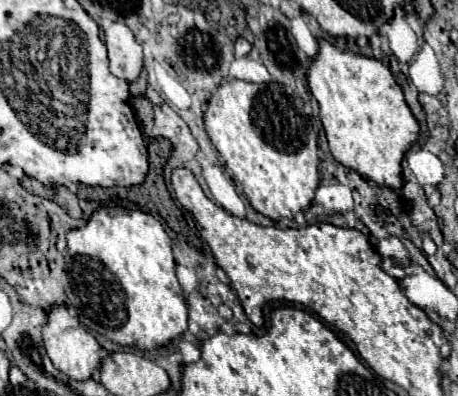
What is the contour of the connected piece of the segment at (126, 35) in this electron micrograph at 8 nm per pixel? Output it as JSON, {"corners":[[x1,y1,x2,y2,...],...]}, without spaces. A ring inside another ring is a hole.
{"corners":[[110,23,104,29,104,43,108,49,110,71,116,77,134,81,142,71,142,47,136,43,132,31,124,23]]}

